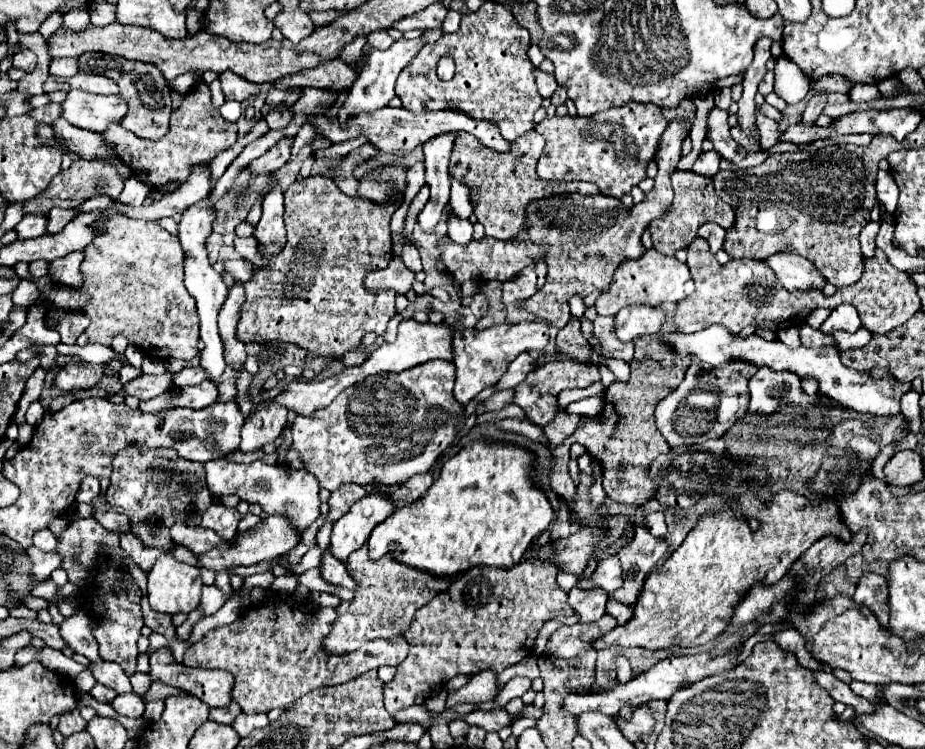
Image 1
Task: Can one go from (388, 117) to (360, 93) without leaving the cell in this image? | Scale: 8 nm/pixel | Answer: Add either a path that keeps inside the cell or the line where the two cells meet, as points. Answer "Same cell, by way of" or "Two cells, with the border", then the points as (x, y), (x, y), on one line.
Two cells, with the border (338, 116), (340, 123), (345, 124), (346, 121), (348, 121), (350, 117), (354, 116), (355, 114), (375, 113), (377, 110), (386, 108), (389, 105)

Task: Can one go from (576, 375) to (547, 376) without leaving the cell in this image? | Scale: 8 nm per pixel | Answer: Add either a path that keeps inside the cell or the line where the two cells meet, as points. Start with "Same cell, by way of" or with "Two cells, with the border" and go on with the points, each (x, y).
Same cell, by way of (561, 374)

